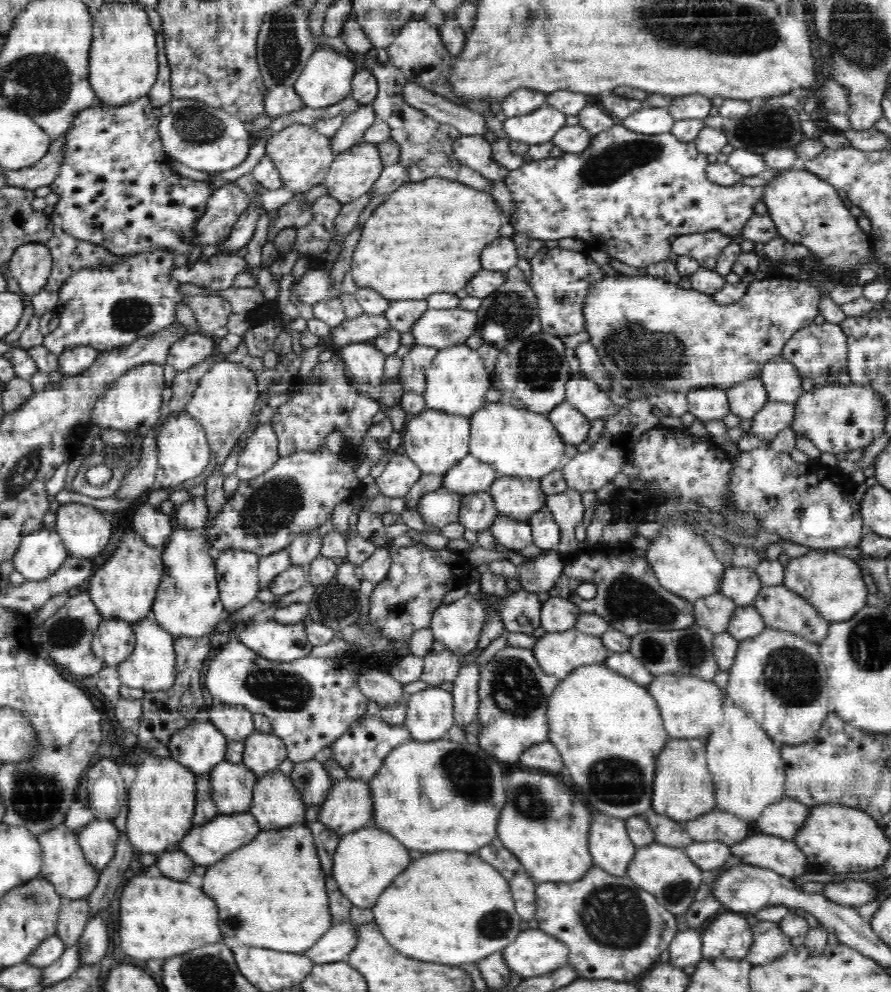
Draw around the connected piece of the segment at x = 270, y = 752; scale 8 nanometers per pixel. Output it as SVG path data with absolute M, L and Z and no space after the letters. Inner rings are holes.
M254 730L248 738L242 741L244 743L243 763L254 771L258 778L275 772L278 769L278 765L287 758L287 746L281 738L278 738L273 733L264 734Z

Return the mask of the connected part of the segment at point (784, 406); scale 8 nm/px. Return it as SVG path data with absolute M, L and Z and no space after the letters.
M771 402L753 417L750 433L770 442L776 434L792 425L795 418L794 404L786 402Z

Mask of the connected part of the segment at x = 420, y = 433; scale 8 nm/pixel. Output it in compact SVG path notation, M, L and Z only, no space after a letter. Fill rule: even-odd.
M426 408L420 415L410 417L410 422L404 428L400 451L406 454L425 476L443 478L469 454L470 438L468 418L453 417Z

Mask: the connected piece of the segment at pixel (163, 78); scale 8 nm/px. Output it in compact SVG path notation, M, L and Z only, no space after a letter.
M156 32L156 46L158 50L158 76L153 84L148 98L153 107L161 107L173 99L171 87L171 68L166 57L166 40L162 32Z

